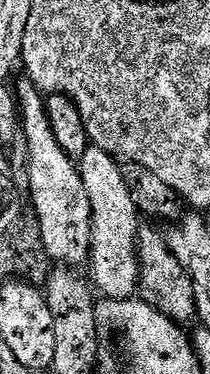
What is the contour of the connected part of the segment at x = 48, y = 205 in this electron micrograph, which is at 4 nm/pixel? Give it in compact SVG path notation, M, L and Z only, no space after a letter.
M43 122L28 131L28 181L30 200L36 206L35 220L40 226L40 242L56 265L80 265L92 249L92 211L90 197L79 166L63 151L52 130Z

